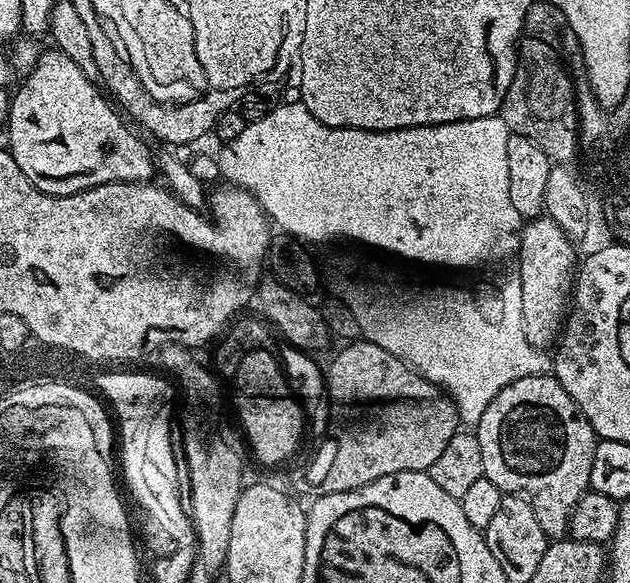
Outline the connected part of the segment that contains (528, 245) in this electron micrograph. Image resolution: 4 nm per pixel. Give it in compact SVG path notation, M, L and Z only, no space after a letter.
M551 218L530 219L520 231L517 265L522 286L522 319L525 320L526 342L536 351L552 349L562 335L577 273L575 256L577 250L572 239Z

